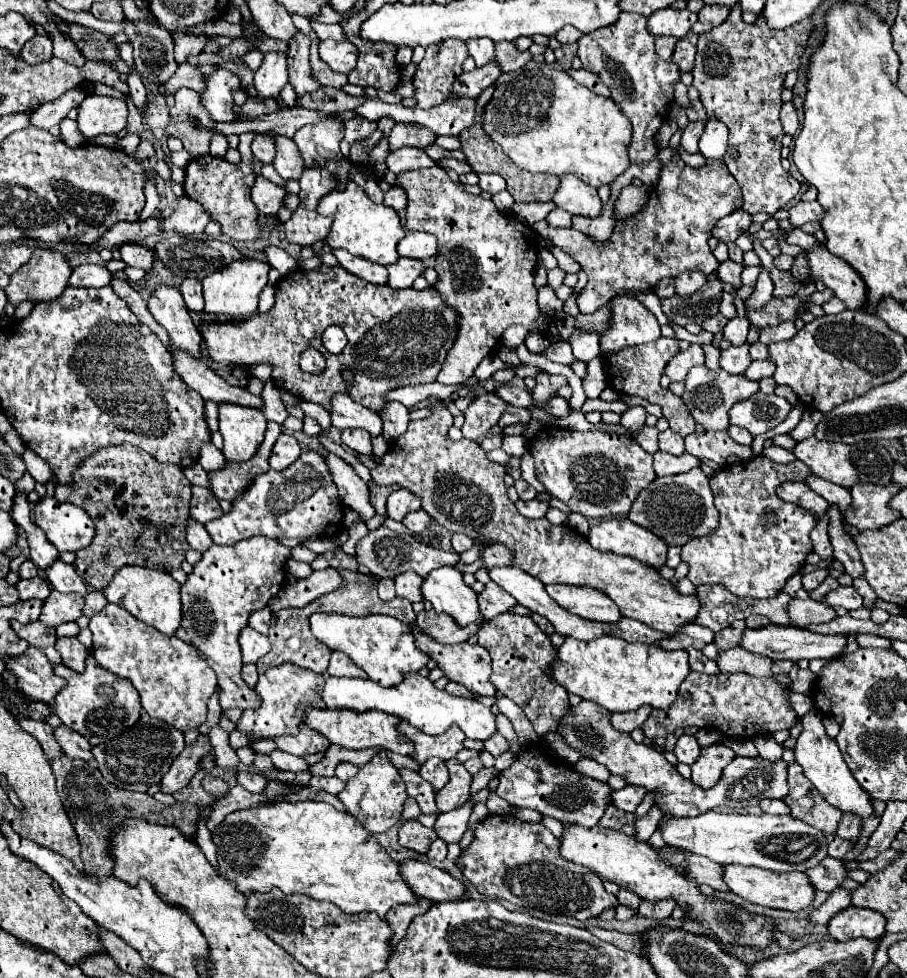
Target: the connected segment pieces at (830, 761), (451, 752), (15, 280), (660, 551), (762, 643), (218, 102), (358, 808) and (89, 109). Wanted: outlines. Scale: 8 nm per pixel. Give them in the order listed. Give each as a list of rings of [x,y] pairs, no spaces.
[[[813,709],[801,721],[803,721],[803,733],[799,735],[797,745],[795,745],[793,751],[795,751],[797,763],[803,767],[805,777],[815,785],[815,789],[823,795],[823,799],[829,801],[829,805],[837,807],[839,811],[853,813],[853,815],[857,815],[861,819],[875,817],[875,809],[871,805],[869,793],[853,779],[849,767],[843,761],[843,755],[841,755],[837,743],[831,737],[827,737],[825,727],[821,723],[821,711]]]
[[[451,725],[443,735],[427,735],[417,731],[413,737],[415,743],[413,759],[417,763],[425,763],[429,757],[439,757],[441,761],[449,761],[463,749],[463,741],[465,733],[457,725]]]
[[[35,249],[31,259],[11,275],[11,283],[5,289],[7,299],[13,305],[25,299],[35,303],[53,301],[67,287],[71,271],[67,257],[59,249]]]
[[[611,517],[597,525],[591,525],[587,541],[599,551],[611,551],[615,555],[629,555],[645,565],[663,567],[667,561],[667,543],[629,521],[627,517]]]
[[[767,625],[761,629],[745,629],[743,639],[741,639],[741,647],[769,657],[773,661],[779,659],[789,659],[789,661],[799,661],[799,659],[833,659],[839,657],[845,647],[847,647],[847,635],[821,635],[821,633],[811,633],[805,629],[797,629],[797,627],[779,627],[779,625]]]
[[[217,67],[215,73],[207,77],[207,89],[201,93],[201,103],[213,115],[213,121],[227,123],[235,119],[235,113],[231,111],[233,89],[239,89],[239,79],[223,67]]]
[[[379,751],[367,765],[359,769],[359,773],[347,781],[347,787],[337,795],[341,803],[347,807],[347,811],[357,817],[357,821],[369,829],[371,833],[385,833],[389,827],[393,827],[401,819],[403,803],[407,799],[405,783],[401,781],[399,771],[389,761],[385,751]]]
[[[87,95],[79,105],[77,125],[87,139],[97,135],[117,135],[127,125],[127,103],[115,97]]]

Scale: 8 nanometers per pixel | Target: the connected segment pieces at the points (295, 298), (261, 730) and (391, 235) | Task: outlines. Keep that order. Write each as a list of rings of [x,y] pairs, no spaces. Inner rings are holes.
[[[321,265],[319,269],[305,271],[297,269],[289,275],[285,275],[277,283],[275,291],[275,305],[267,313],[255,313],[247,319],[241,321],[225,321],[225,323],[201,323],[199,331],[205,341],[205,351],[211,357],[211,361],[223,363],[223,365],[239,365],[239,367],[253,367],[253,365],[271,365],[271,377],[273,383],[295,397],[311,403],[323,405],[327,411],[331,409],[331,399],[337,393],[349,393],[353,401],[361,403],[367,409],[373,411],[383,411],[385,409],[385,395],[391,389],[405,387],[405,385],[419,385],[419,383],[433,383],[441,371],[441,365],[453,347],[457,339],[457,321],[459,313],[445,305],[437,289],[425,289],[425,291],[415,291],[415,289],[393,289],[389,285],[373,285],[369,281],[363,281],[355,277],[353,273],[347,273],[343,267],[329,267]],[[301,321],[311,321],[317,335],[313,339],[305,339],[299,335],[299,325]],[[329,325],[339,325],[345,335],[347,335],[347,345],[339,355],[329,353],[323,347],[321,335]],[[315,347],[319,349],[325,359],[327,359],[327,369],[321,375],[309,375],[299,369],[299,355],[307,349]],[[347,365],[355,373],[355,385],[347,391],[345,383],[341,379],[341,367]]]
[[[283,663],[279,667],[269,669],[267,673],[259,675],[255,691],[263,699],[259,709],[243,711],[243,717],[237,723],[237,729],[243,733],[253,733],[253,739],[265,737],[279,737],[279,735],[295,735],[297,727],[303,723],[303,715],[307,707],[325,709],[325,701],[321,697],[321,687],[325,685],[325,677],[321,673],[313,673],[309,669],[301,669],[293,663]]]
[[[349,181],[343,191],[337,189],[333,193],[327,193],[319,201],[317,211],[321,215],[333,215],[335,217],[331,233],[327,235],[327,243],[331,249],[347,249],[351,255],[365,257],[365,259],[379,263],[379,265],[391,265],[393,261],[399,259],[397,243],[405,235],[399,213],[387,205],[373,203],[357,183]]]

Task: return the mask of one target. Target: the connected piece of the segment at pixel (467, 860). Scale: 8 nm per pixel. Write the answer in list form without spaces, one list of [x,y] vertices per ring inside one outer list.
[[[489,815],[485,821],[481,821],[475,829],[471,845],[461,851],[461,855],[457,857],[457,863],[463,865],[465,879],[471,885],[475,885],[475,889],[481,895],[489,899],[505,899],[519,907],[541,909],[547,913],[569,915],[579,921],[585,921],[589,917],[597,917],[603,909],[617,905],[617,897],[609,895],[603,889],[603,881],[599,879],[599,875],[595,875],[593,871],[581,865],[561,859],[559,839],[549,829],[545,829],[541,823],[527,823],[513,815]]]

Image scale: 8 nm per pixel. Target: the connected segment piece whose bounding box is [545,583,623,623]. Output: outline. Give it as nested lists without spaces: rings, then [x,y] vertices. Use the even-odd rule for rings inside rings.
[[[545,585],[549,597],[561,605],[565,611],[591,621],[617,623],[623,615],[619,607],[603,593],[593,587],[573,587],[573,585]]]

